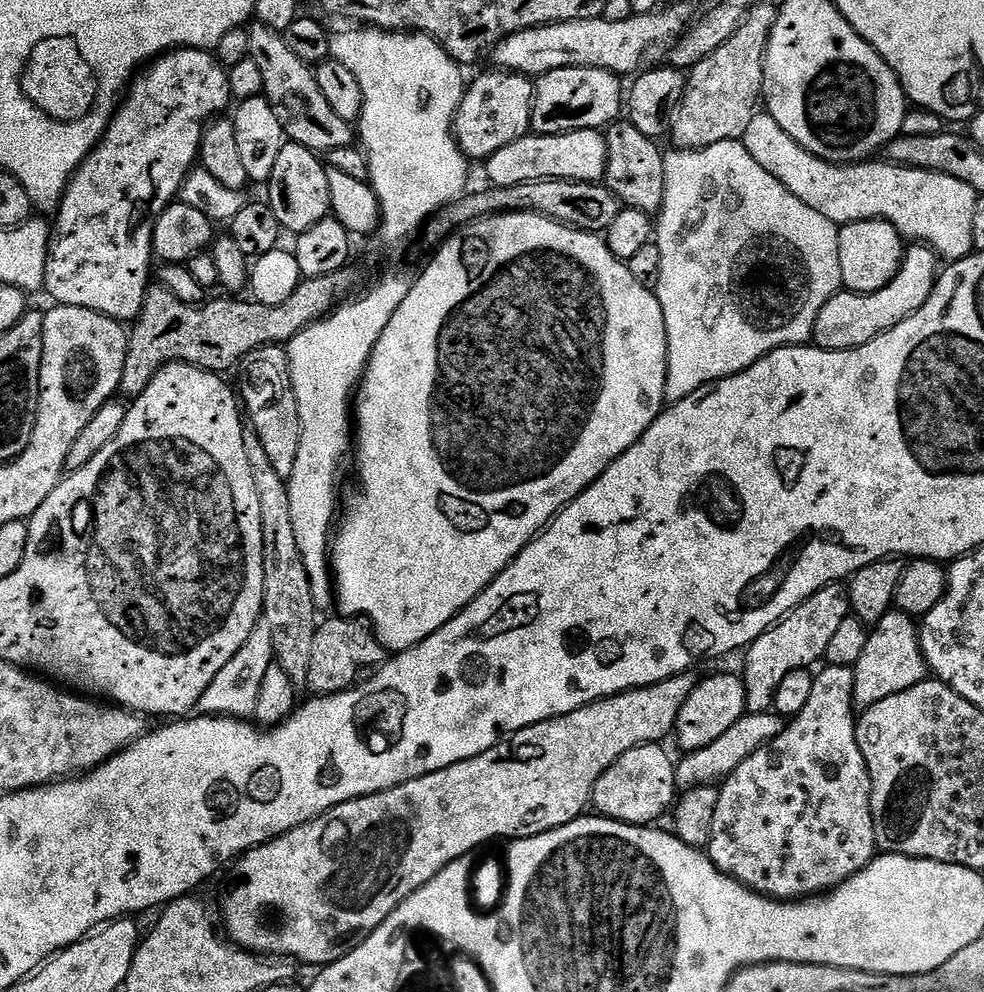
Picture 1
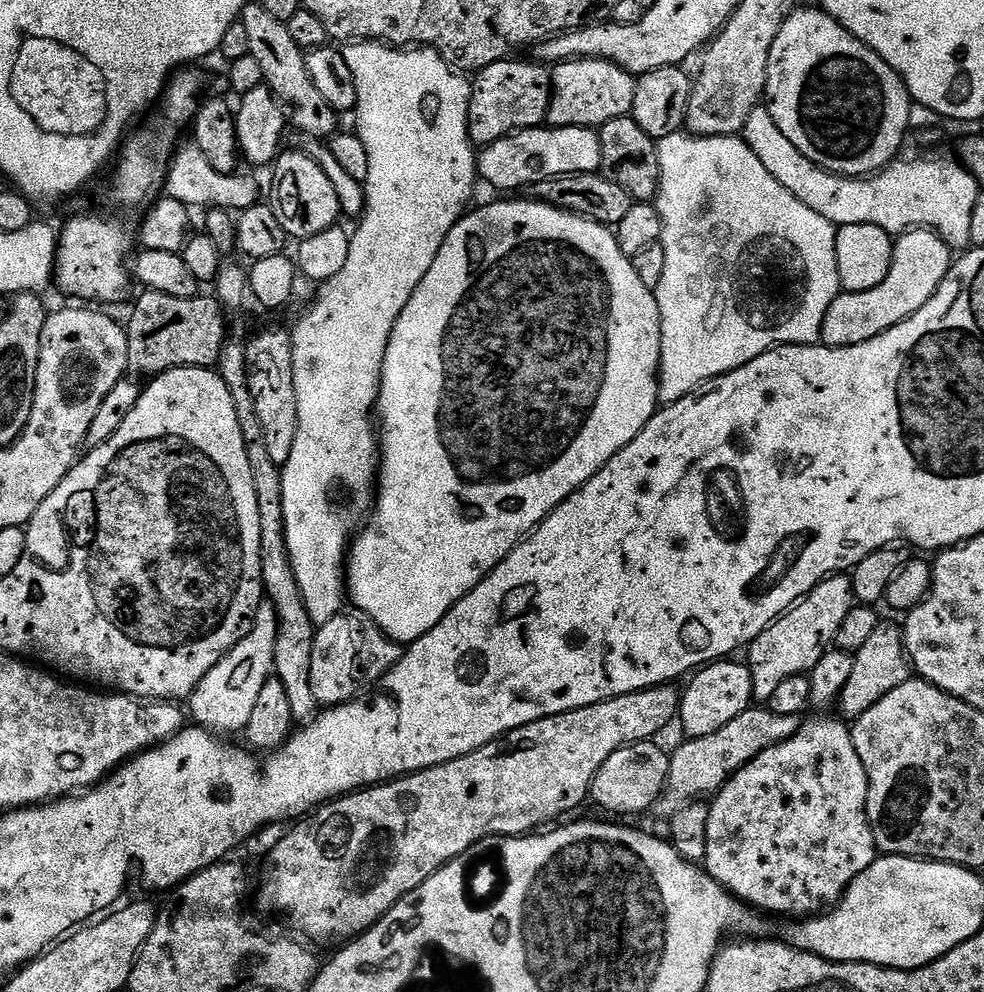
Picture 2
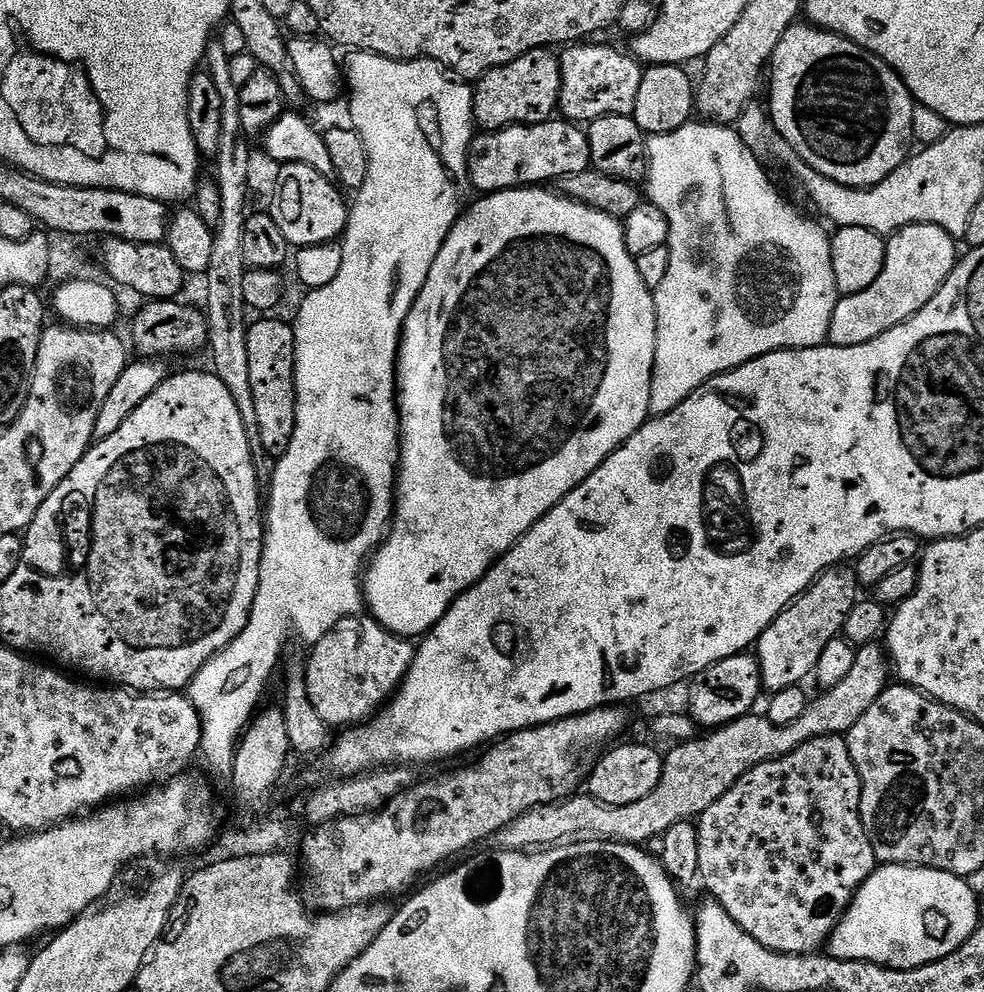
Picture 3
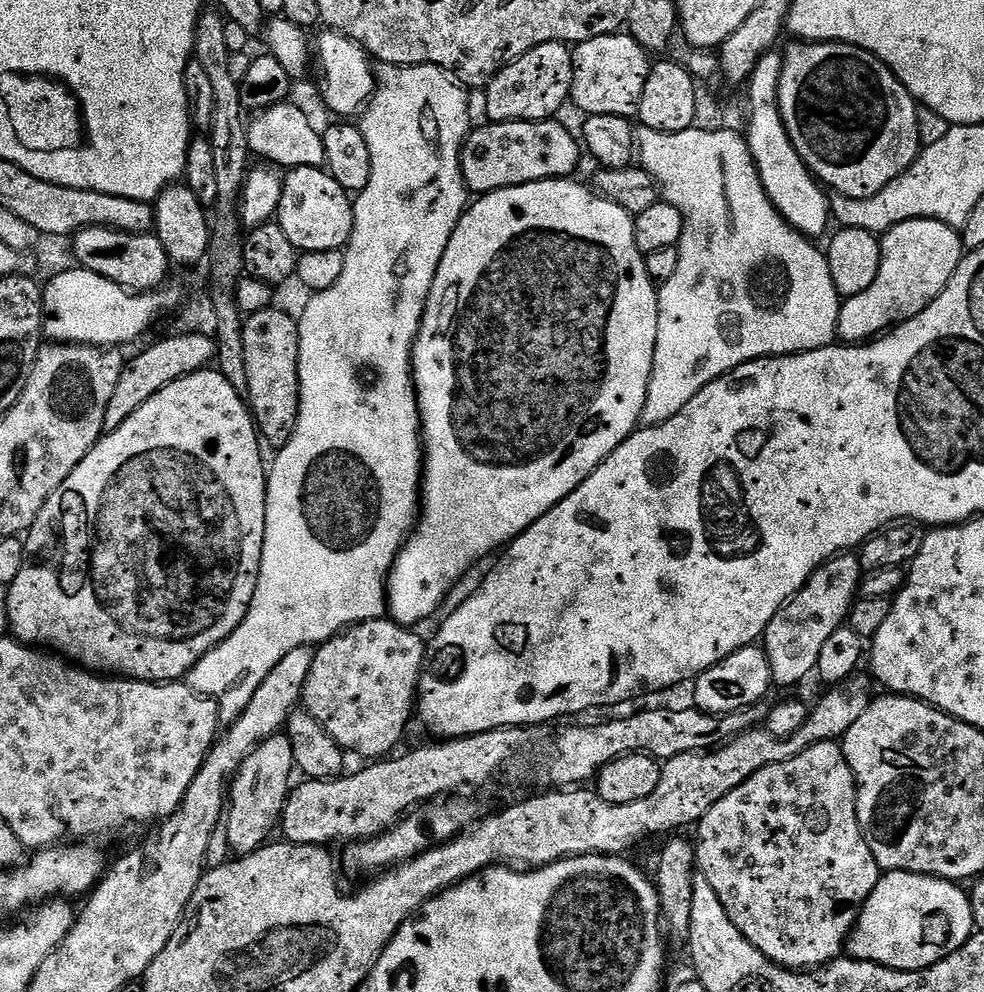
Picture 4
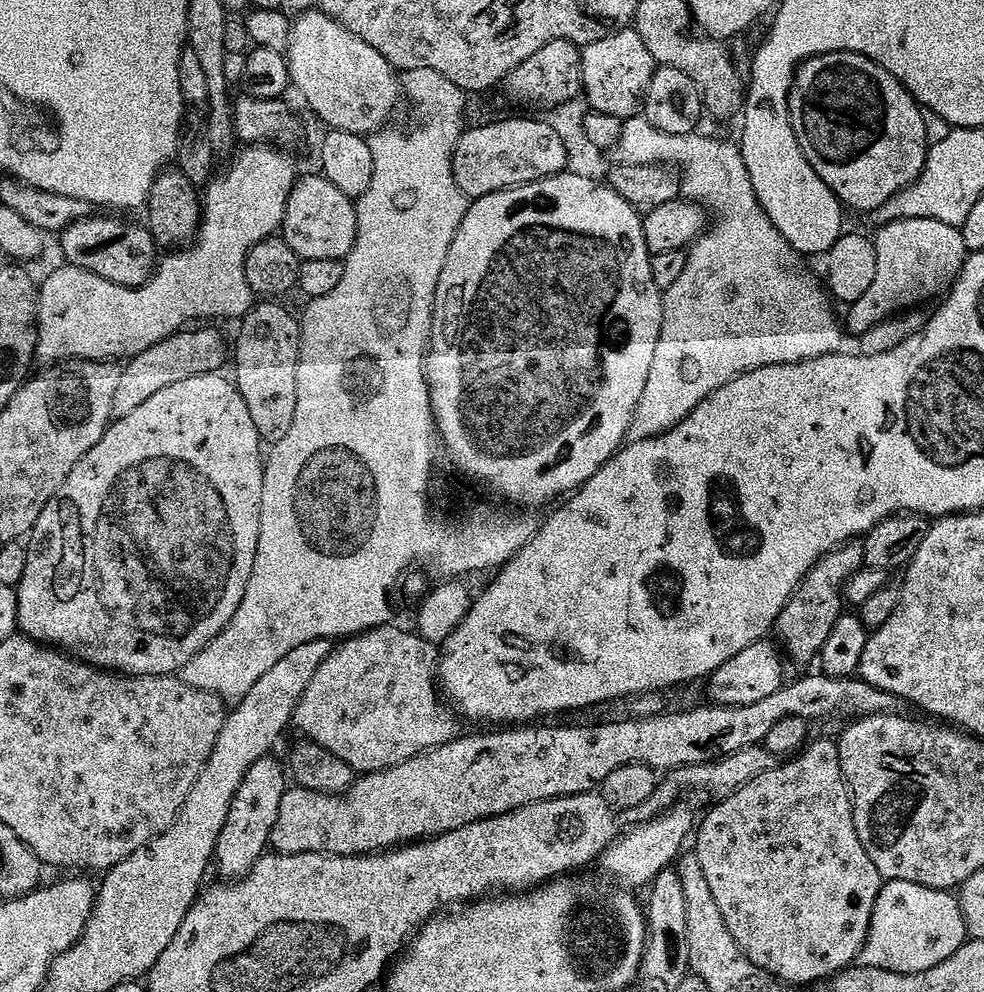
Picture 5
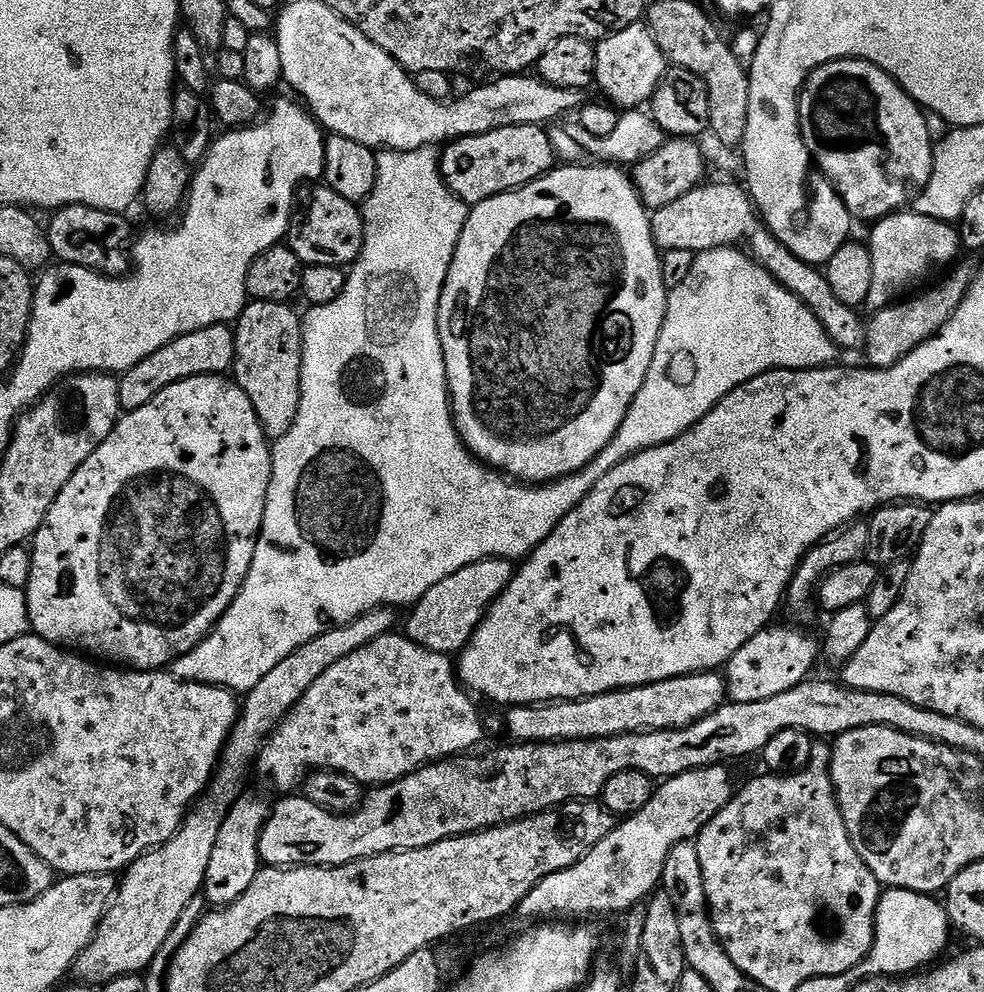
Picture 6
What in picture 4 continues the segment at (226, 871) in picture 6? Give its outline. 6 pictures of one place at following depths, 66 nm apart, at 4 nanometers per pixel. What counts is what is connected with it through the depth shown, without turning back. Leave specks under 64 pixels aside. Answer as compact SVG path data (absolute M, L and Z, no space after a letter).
M277 734L266 738L242 762L242 766L232 777L226 801L226 819L222 824L222 836L228 839L237 857L248 856L269 843L272 831L277 831L284 814L284 802L293 787L294 765L292 747L287 735Z

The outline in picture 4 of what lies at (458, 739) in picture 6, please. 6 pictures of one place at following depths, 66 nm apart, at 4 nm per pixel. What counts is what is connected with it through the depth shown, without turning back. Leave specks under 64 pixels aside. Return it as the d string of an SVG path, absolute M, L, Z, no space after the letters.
M381 618L371 620L370 622L362 622L354 624L350 628L344 629L340 635L335 636L332 640L328 640L324 644L316 648L316 657L314 658L314 666L310 666L310 674L306 678L306 686L302 697L303 711L308 712L320 723L324 731L331 736L333 742L345 753L353 752L356 756L361 756L364 762L379 762L385 758L391 757L397 751L395 749L404 740L404 735L408 732L408 723L414 720L414 709L418 704L418 689L420 686L420 673L426 667L426 644L415 636L411 627L398 624L391 618Z

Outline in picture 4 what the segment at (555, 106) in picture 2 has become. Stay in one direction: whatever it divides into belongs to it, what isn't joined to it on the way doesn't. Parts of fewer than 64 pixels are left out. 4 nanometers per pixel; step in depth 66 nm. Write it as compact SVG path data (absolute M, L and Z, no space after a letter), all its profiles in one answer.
M630 35L599 36L575 45L572 53L574 82L571 103L590 116L623 116L632 118L640 111L642 90L650 71L650 56Z

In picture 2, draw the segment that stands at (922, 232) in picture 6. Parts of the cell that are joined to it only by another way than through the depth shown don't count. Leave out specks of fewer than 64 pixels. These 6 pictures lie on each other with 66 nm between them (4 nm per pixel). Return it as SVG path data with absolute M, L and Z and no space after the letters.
M943 242L936 244L900 244L892 250L892 265L882 282L874 286L874 290L865 292L841 291L838 298L826 310L826 318L822 322L820 339L825 348L845 348L858 346L862 342L870 342L878 334L898 326L906 318L910 318L942 286L946 274L954 263L953 249Z

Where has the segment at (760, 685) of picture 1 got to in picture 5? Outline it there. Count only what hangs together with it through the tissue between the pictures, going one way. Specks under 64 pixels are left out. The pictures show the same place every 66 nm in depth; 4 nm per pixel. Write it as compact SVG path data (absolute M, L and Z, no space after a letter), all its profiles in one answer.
M849 542L835 552L829 552L808 571L774 625L775 639L782 645L783 655L789 661L792 659L796 664L808 664L819 657L822 646L826 646L826 638L830 638L830 630L834 630L845 611L846 601L843 595L846 582L863 568L863 543Z

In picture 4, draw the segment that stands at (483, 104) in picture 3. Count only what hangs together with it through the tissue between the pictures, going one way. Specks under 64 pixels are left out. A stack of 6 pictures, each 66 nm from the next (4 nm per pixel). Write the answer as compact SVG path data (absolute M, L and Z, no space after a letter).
M551 40L542 46L536 46L526 54L522 54L512 63L504 65L495 76L489 79L484 96L484 108L488 111L487 119L494 124L505 124L515 120L550 120L559 117L564 103L569 103L574 82L573 49L560 40Z

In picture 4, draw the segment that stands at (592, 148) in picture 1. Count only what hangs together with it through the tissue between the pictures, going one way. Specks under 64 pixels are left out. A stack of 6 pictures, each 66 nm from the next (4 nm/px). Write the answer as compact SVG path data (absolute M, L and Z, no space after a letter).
M515 120L505 124L485 123L485 128L473 127L464 141L464 148L460 152L460 169L469 193L487 194L497 192L503 188L513 188L519 184L529 184L539 180L559 180L573 175L572 172L580 164L582 144L563 128L550 120Z

